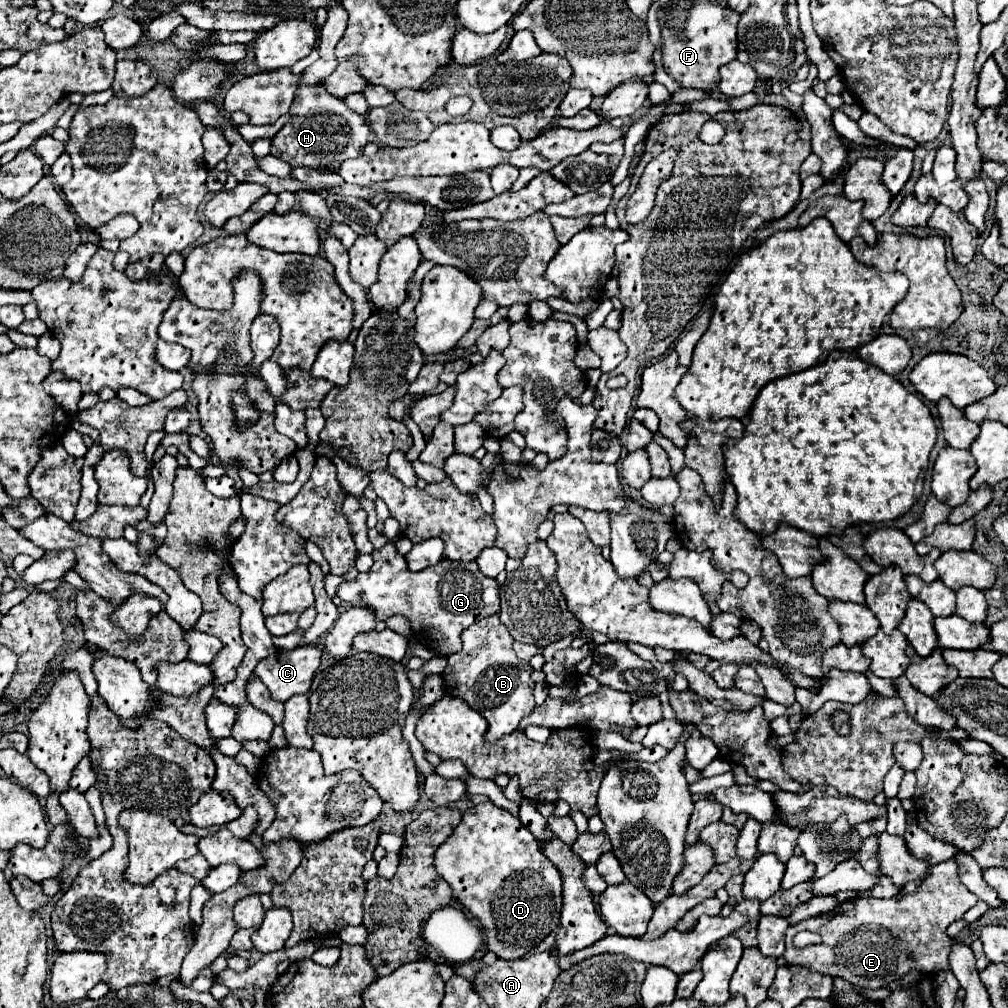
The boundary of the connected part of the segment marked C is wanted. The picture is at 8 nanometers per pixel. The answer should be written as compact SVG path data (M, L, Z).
M298 646L294 650L276 650L256 666L256 674L270 690L276 702L286 702L294 694L310 690L314 672L322 660L318 646Z

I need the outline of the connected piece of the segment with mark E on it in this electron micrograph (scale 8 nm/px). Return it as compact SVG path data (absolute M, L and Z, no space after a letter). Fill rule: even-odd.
M946 860L932 866L930 876L912 894L898 894L890 900L854 898L836 906L832 912L790 926L786 932L786 962L802 964L834 978L840 976L864 988L884 988L890 982L900 980L912 968L924 972L950 970L950 938L946 928L978 902L978 896L964 888L958 872L958 862ZM802 930L820 934L822 944L796 948L792 938Z

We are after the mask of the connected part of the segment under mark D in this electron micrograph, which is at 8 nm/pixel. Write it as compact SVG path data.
M492 802L478 804L464 812L458 830L434 854L438 874L452 886L454 898L484 926L486 946L502 960L518 960L534 950L560 924L562 910L562 876L558 868L542 856L540 842L510 812Z

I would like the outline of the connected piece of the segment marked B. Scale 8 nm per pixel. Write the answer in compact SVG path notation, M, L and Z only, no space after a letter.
M498 614L466 628L466 632L462 632L462 644L464 646L460 652L448 656L448 666L442 672L444 692L466 700L470 708L476 708L490 724L486 740L494 742L518 730L520 720L534 710L534 682L530 680L532 666L522 664L522 660L516 656L512 648L514 640L508 628L500 622Z

